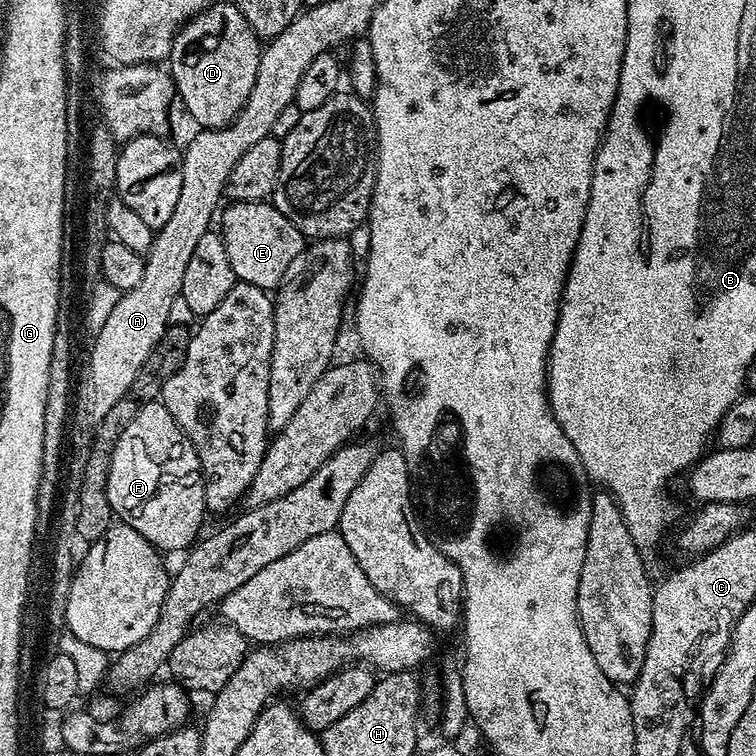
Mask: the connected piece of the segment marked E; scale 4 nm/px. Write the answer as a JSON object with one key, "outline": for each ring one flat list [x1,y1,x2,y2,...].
{"outline":[[270,202,229,203,223,209,224,228,222,235,230,266,237,281,253,284,265,290,279,289,282,281,289,275,294,258,298,258,306,247,306,237]]}

